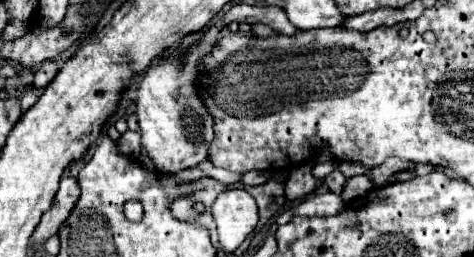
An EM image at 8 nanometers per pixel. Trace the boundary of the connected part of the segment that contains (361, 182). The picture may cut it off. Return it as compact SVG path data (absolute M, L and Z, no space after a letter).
M358 175L358 177L352 177L346 181L344 185L344 191L342 191L342 199L346 203L350 203L352 199L358 199L362 195L366 195L370 189L374 187L374 183L370 181L368 175Z

